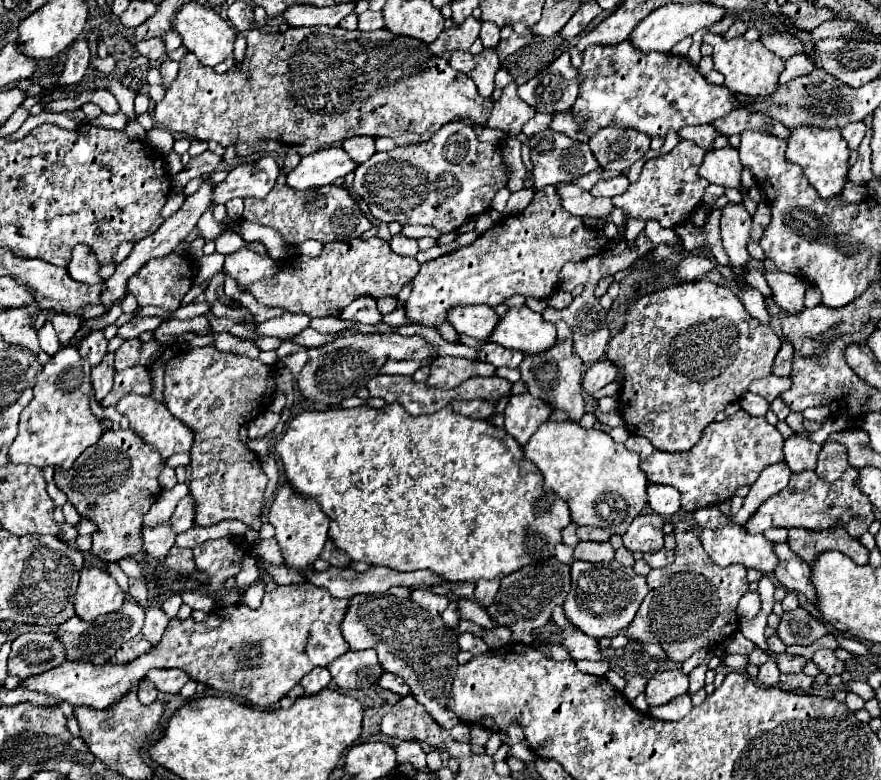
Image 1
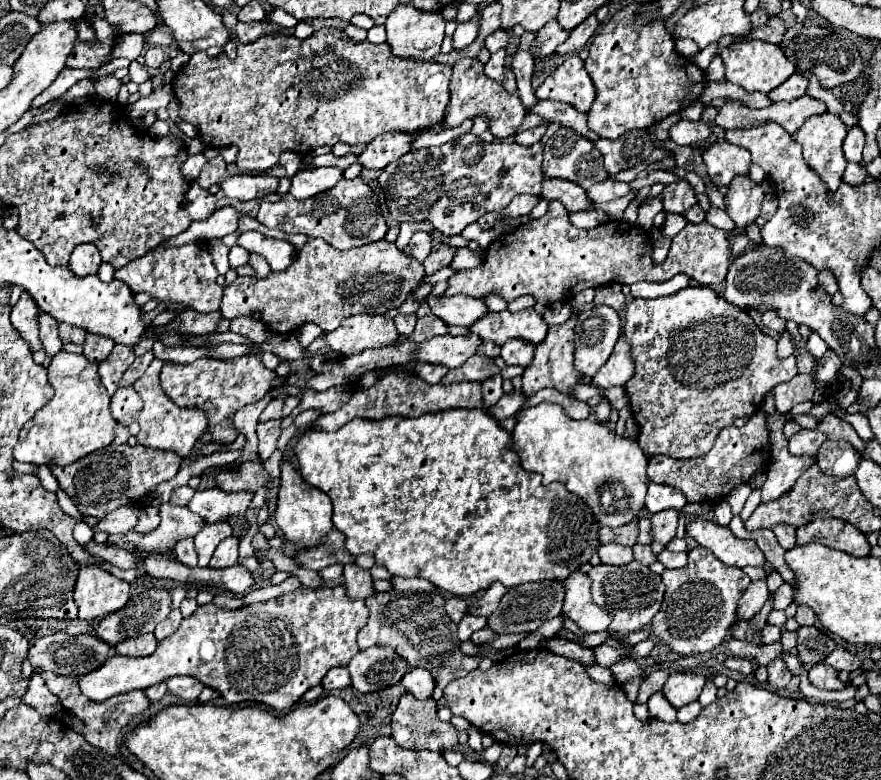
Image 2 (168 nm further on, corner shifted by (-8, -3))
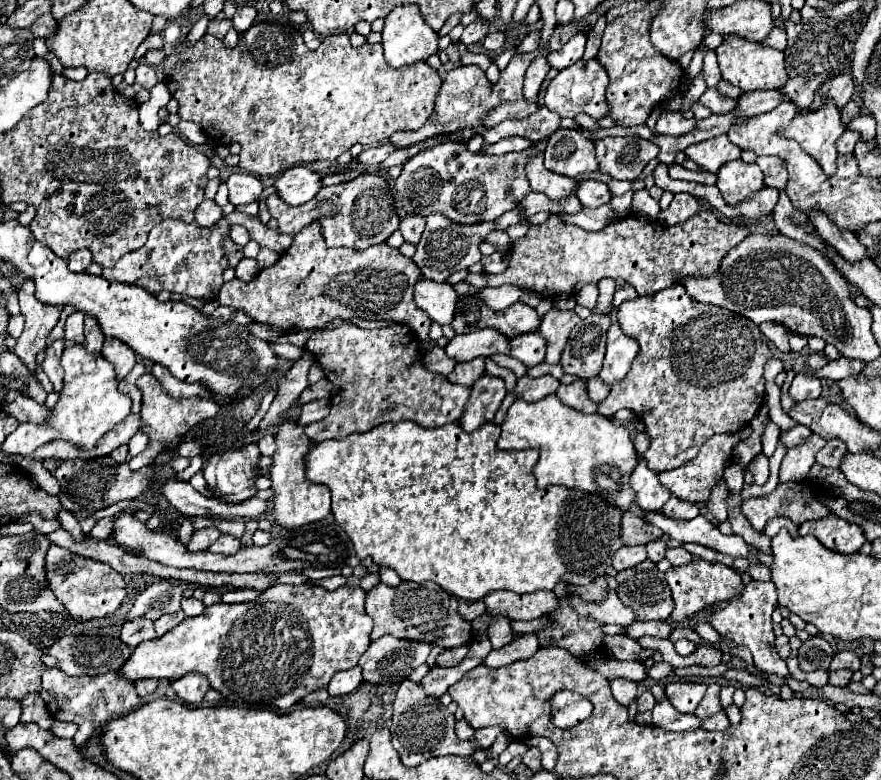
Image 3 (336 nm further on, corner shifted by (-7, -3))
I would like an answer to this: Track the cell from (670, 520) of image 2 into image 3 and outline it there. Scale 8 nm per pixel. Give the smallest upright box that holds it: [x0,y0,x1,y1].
[661,495,699,519]

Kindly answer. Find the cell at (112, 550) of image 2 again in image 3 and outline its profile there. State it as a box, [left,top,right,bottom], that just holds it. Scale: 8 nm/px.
[59,509,89,543]

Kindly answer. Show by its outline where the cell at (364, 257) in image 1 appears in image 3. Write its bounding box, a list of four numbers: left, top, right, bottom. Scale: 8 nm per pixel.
[219,223,431,341]

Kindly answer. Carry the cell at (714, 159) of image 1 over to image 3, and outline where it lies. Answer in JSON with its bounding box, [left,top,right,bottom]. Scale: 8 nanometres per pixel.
[685,135,741,173]

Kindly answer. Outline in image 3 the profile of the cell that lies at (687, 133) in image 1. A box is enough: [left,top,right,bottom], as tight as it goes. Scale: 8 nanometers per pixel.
[657,111,695,135]

